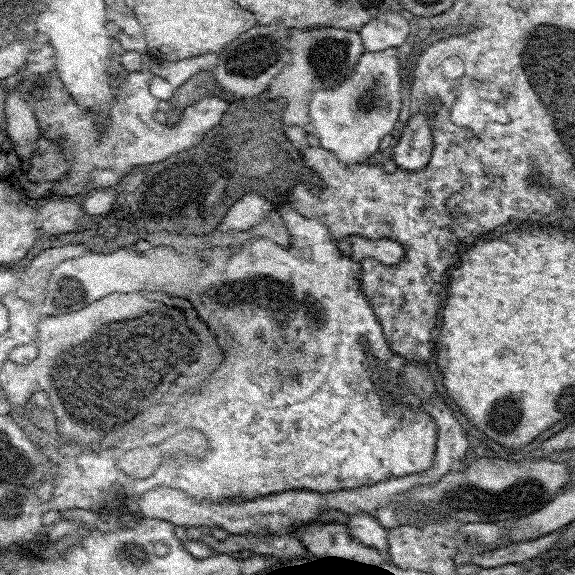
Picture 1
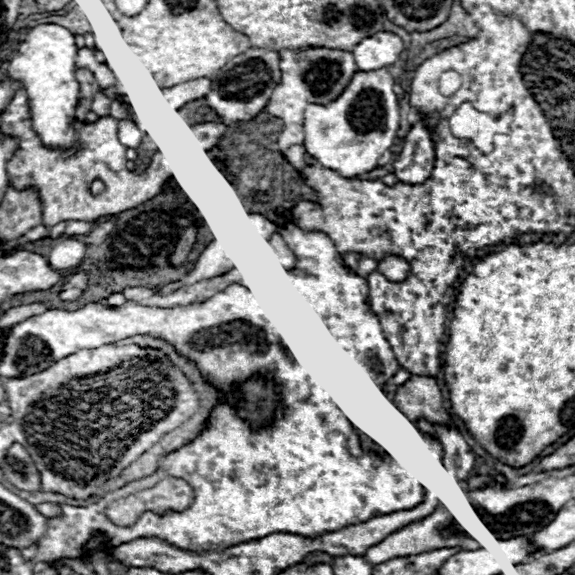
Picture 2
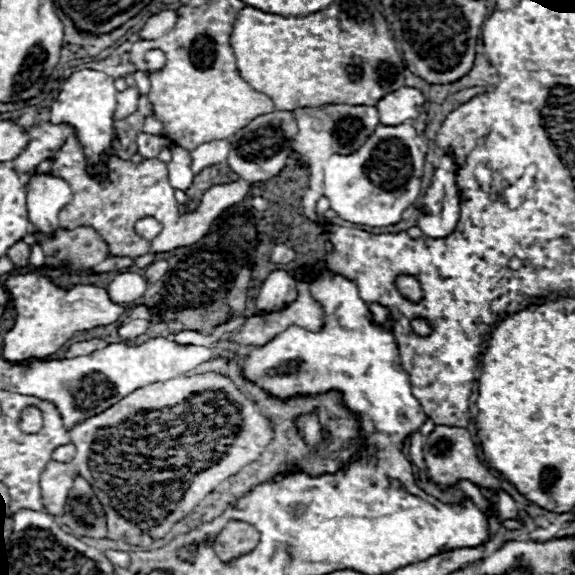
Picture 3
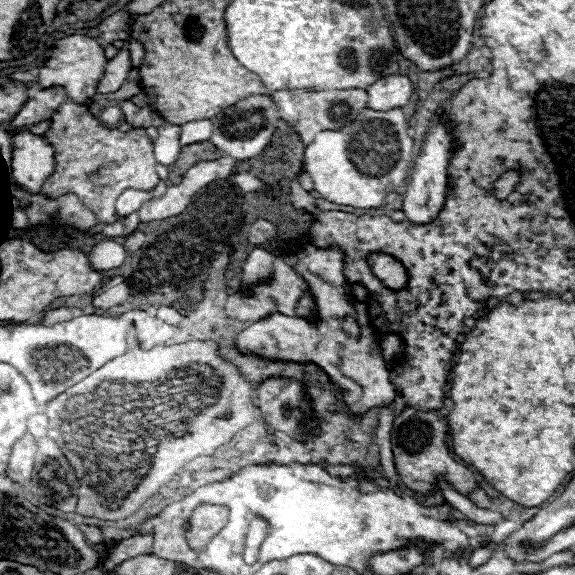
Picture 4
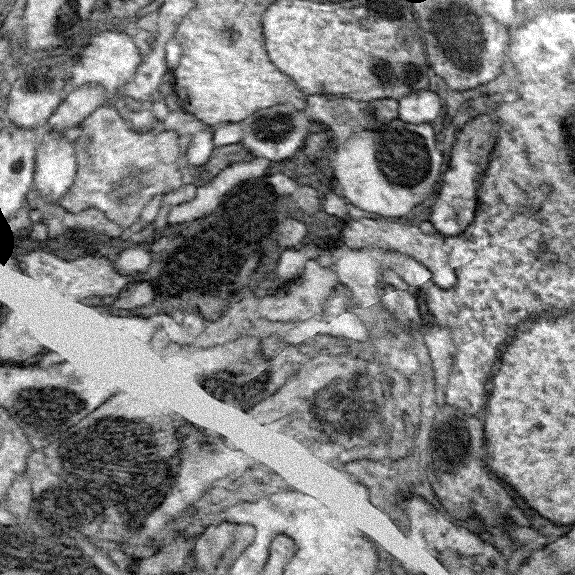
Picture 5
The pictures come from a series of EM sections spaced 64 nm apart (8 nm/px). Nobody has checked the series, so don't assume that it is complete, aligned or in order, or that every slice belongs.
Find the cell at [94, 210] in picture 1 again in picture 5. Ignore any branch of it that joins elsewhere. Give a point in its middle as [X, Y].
[132, 260]

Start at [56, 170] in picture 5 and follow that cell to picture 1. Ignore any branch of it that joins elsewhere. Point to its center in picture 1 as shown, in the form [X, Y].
[23, 130]

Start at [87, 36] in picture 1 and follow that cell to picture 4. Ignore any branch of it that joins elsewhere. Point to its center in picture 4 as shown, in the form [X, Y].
[78, 63]

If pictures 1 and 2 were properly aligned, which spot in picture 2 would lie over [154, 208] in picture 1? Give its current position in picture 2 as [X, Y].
[123, 259]

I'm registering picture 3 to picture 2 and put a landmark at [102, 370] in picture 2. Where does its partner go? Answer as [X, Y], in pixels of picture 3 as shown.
[168, 404]

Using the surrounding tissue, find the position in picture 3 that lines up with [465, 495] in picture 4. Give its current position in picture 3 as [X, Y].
[496, 506]

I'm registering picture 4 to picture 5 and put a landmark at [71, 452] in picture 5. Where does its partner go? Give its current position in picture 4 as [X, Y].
[72, 415]

